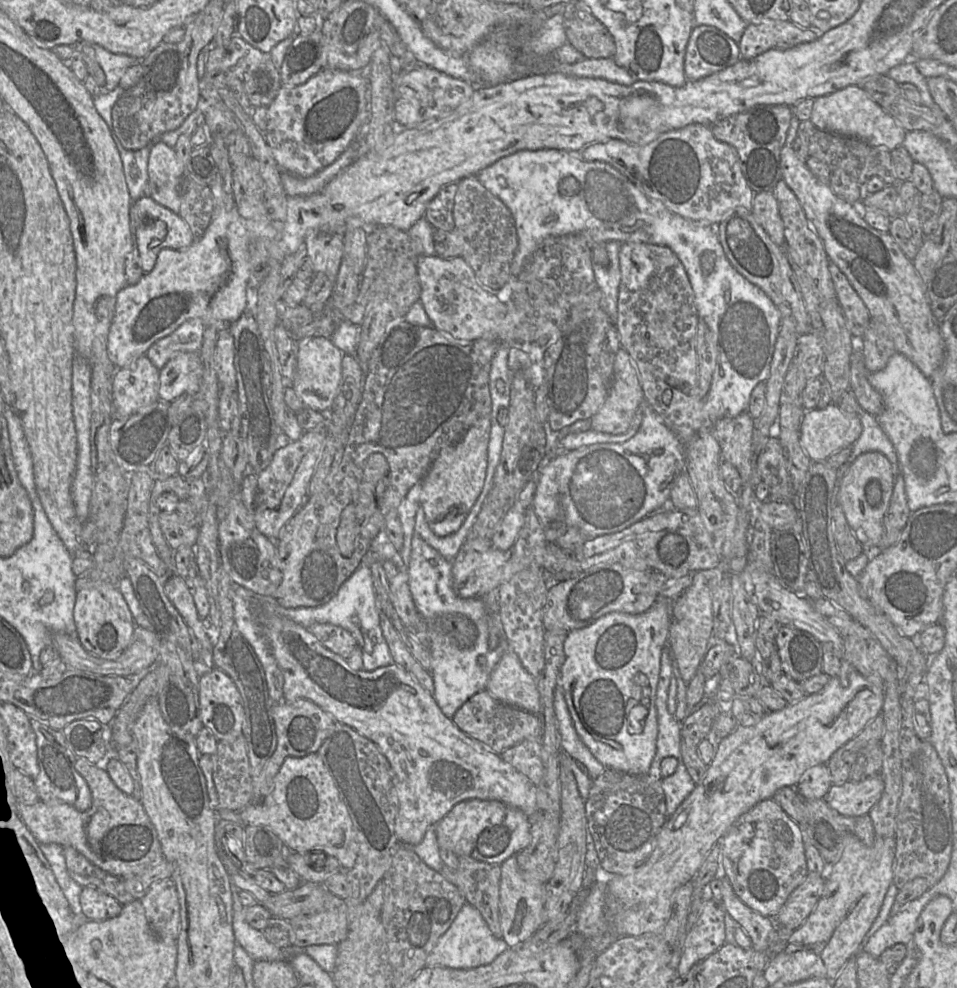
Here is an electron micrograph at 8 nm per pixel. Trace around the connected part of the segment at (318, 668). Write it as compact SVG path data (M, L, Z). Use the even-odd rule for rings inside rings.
M273 596L257 599L254 608L283 674L283 701L307 699L313 702L337 722L374 742L389 761L395 774L399 798L395 832L402 844L419 844L430 827L434 827L456 804L469 799L497 800L523 811L529 817L538 811L538 786L505 762L498 753L464 733L442 712L433 694L405 669L394 662L372 671L354 670L345 658L326 648L309 628L281 615L284 608Z

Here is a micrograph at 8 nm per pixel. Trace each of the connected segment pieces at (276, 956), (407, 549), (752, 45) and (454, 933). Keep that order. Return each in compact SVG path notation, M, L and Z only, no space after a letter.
M233 886L233 931L236 941L254 961L279 961L289 957L286 952L269 942L263 931L250 926L239 899L239 890Z
M420 483L416 484L397 508L398 518L401 521L404 534L404 543L400 552L406 568L408 568L410 562L411 543L415 534L416 515L420 508L421 491L422 485Z
M765 20L747 24L738 42L741 58L752 60L770 50L787 50L816 40L820 33L813 28L802 28L790 20Z
M465 902L449 929L439 938L426 960L426 967L472 969L493 962L511 948L501 937L495 937L480 912Z

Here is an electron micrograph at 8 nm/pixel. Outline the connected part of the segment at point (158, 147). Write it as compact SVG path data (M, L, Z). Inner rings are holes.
M156 139L148 161L147 196L160 205L179 214L179 183L186 174L183 162L174 147Z

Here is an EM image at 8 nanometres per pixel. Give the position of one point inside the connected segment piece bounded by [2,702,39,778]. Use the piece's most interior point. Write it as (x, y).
(22, 738)

